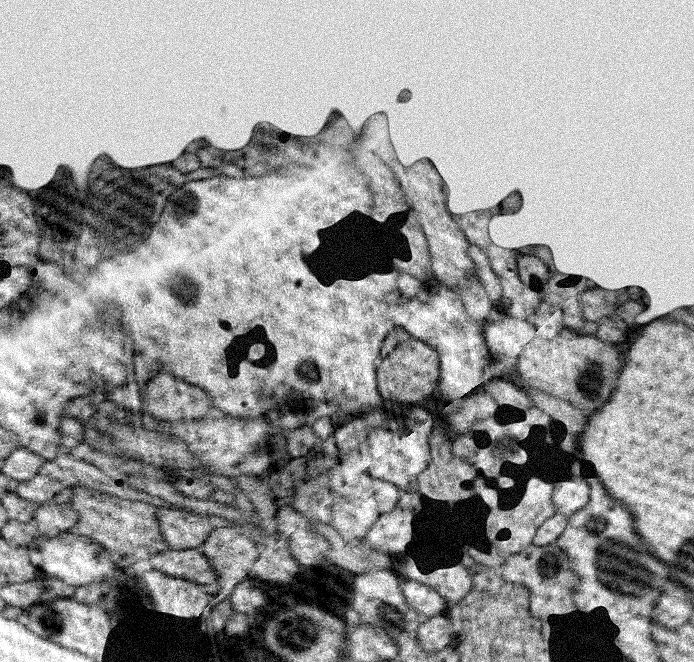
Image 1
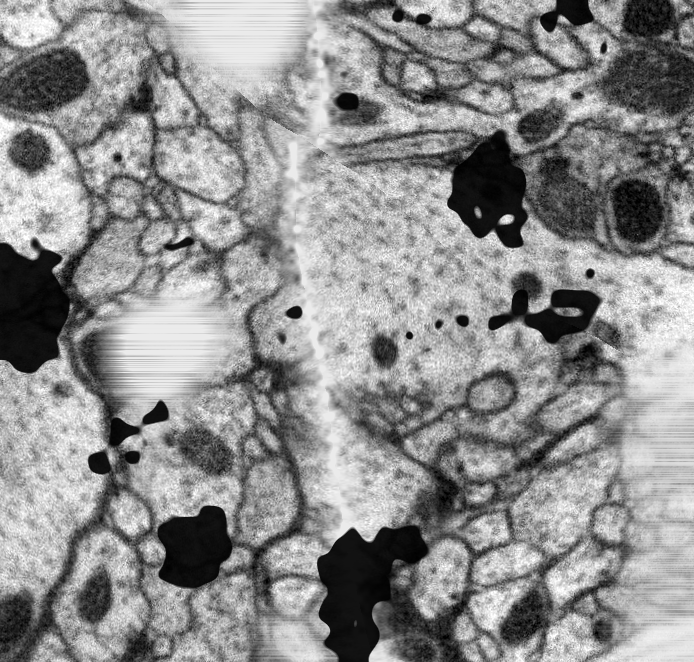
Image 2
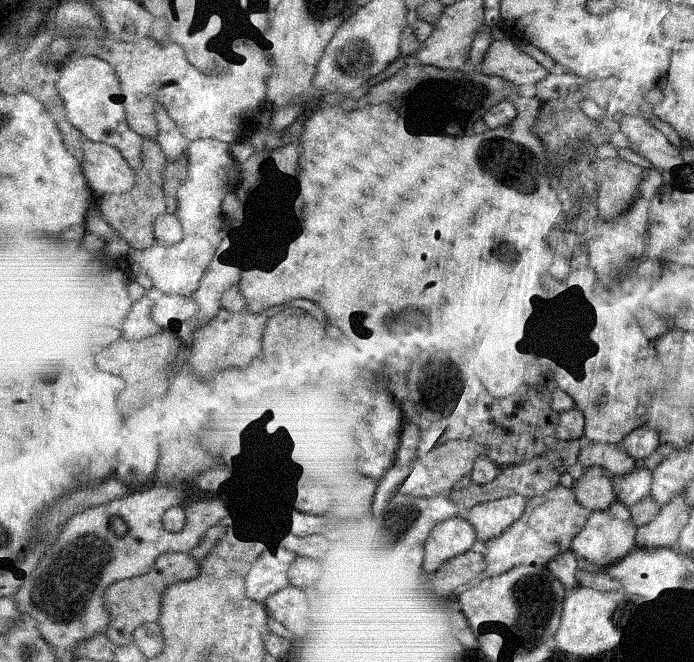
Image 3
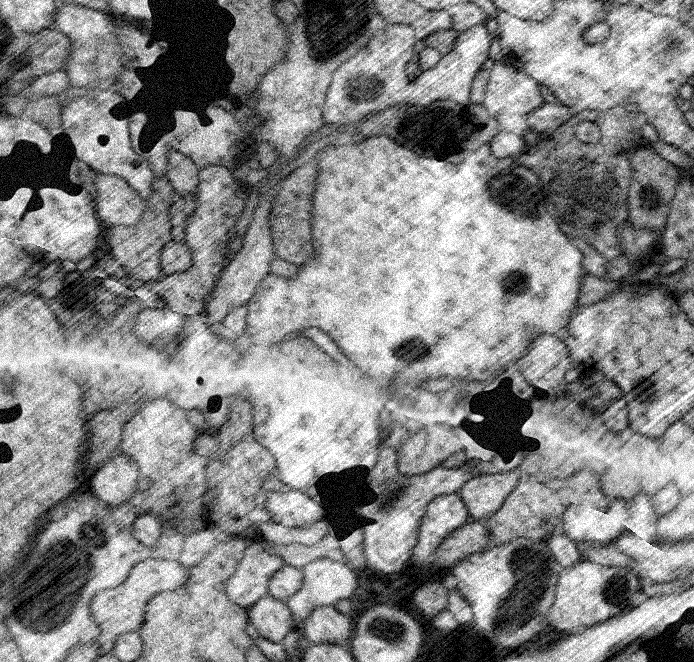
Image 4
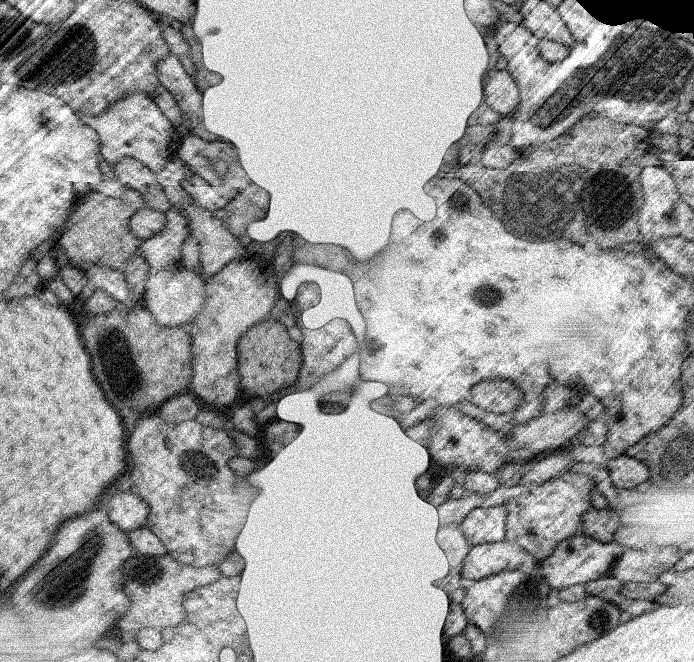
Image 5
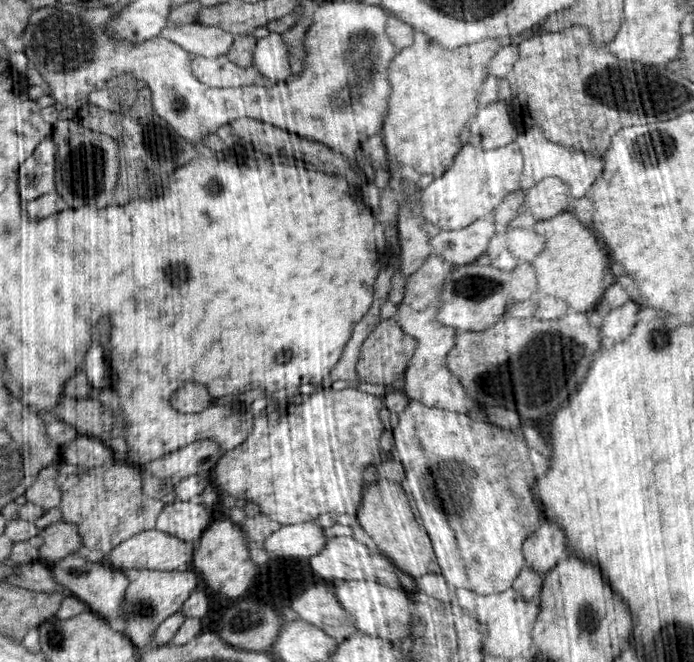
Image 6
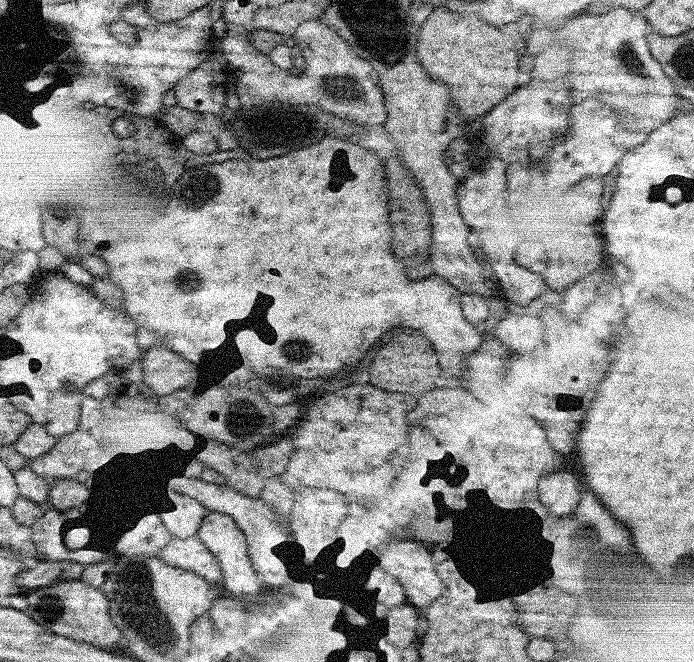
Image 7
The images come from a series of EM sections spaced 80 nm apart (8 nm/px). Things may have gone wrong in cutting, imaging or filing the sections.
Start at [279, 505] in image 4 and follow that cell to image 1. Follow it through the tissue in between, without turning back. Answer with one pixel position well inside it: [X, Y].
[398, 531]

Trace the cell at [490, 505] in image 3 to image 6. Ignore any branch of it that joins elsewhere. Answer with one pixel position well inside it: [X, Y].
[190, 521]

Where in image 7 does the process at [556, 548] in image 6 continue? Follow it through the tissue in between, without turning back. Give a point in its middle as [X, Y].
[560, 493]

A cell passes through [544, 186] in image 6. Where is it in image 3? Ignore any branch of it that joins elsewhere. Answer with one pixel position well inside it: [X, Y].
[106, 172]

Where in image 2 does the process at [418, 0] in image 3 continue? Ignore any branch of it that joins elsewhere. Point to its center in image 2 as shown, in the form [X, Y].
[455, 46]

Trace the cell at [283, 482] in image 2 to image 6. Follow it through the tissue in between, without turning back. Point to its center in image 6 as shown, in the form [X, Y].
[391, 528]

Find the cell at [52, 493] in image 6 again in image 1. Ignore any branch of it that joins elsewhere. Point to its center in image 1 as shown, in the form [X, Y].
[23, 464]

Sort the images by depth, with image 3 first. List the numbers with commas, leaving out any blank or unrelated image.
3, 4, 7, 1, 5, 2, 6

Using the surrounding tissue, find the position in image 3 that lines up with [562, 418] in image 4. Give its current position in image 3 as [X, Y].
[519, 427]

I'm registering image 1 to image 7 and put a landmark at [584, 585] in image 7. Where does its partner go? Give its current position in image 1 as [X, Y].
[596, 561]

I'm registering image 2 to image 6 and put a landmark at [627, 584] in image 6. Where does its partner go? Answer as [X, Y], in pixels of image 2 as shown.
[57, 569]

